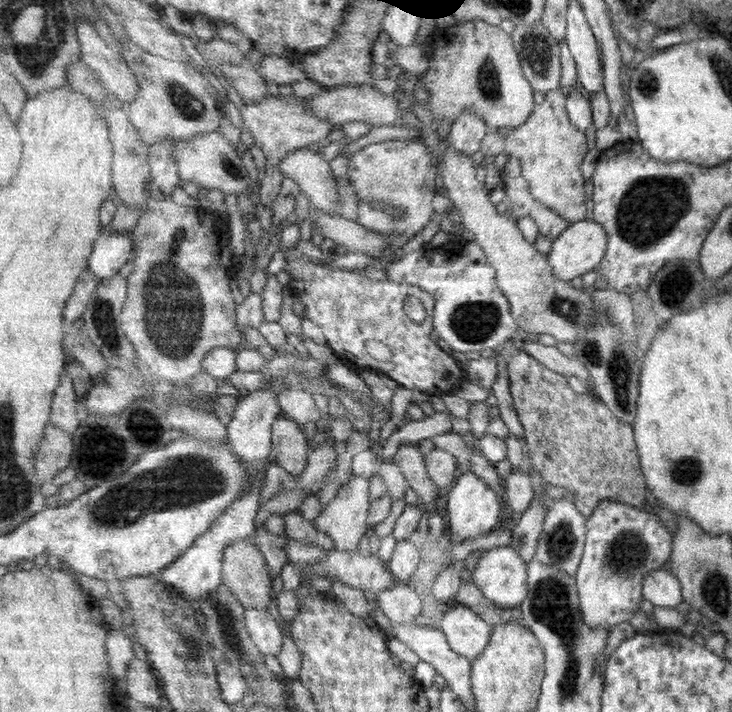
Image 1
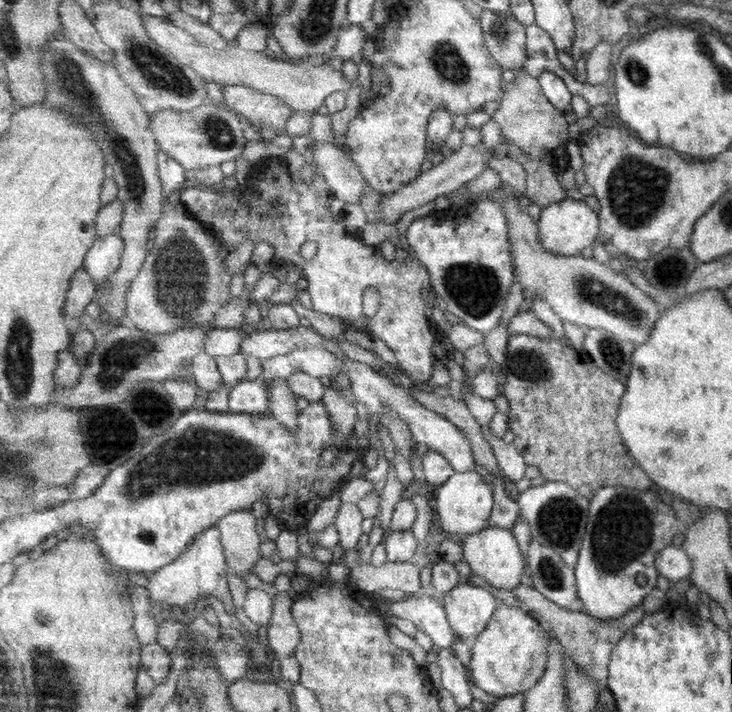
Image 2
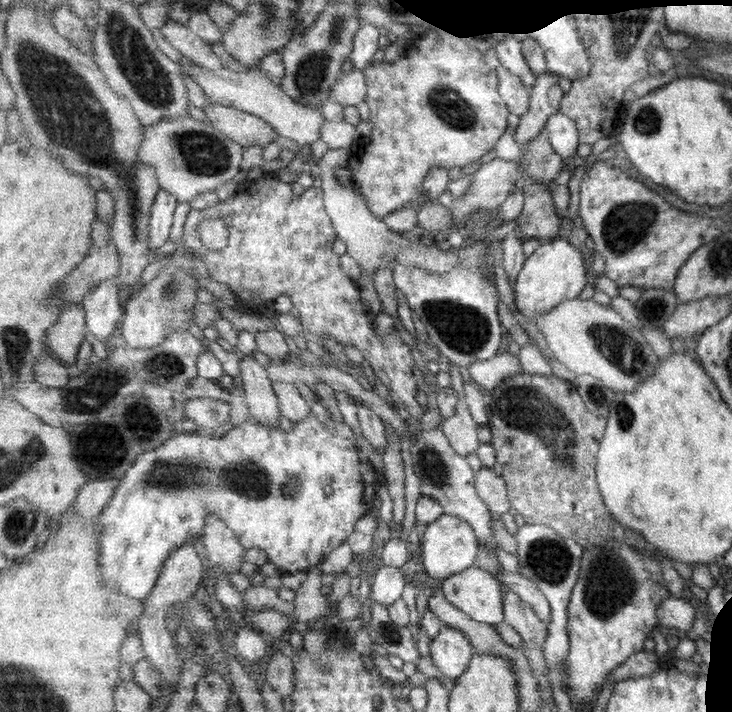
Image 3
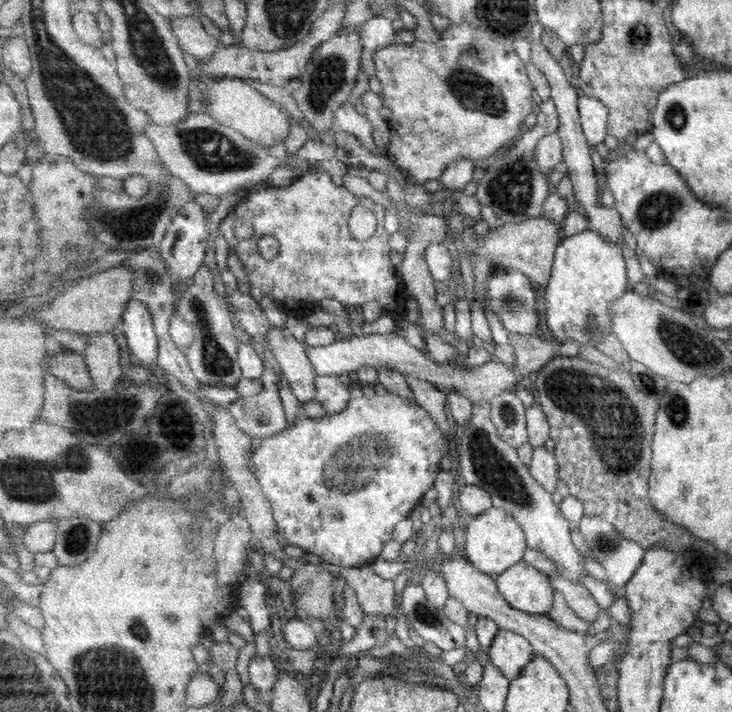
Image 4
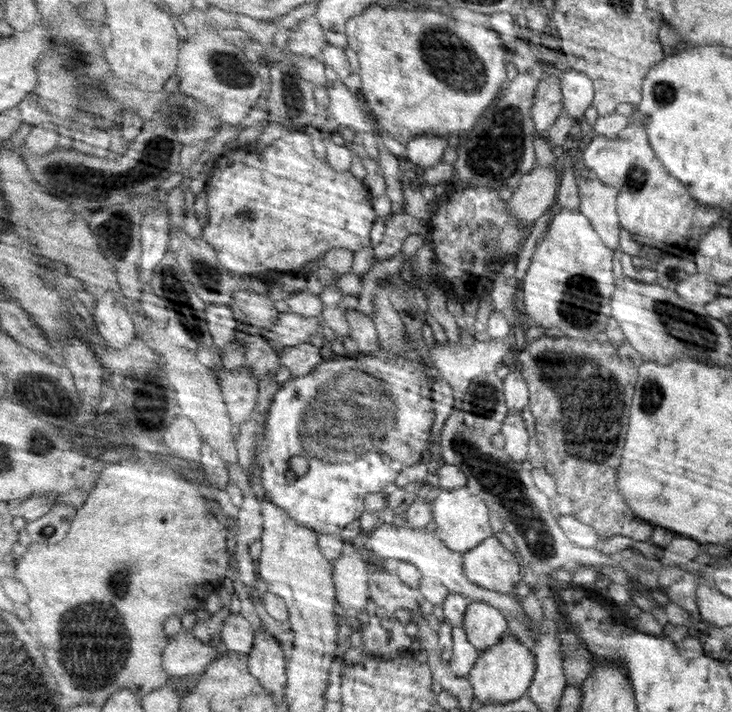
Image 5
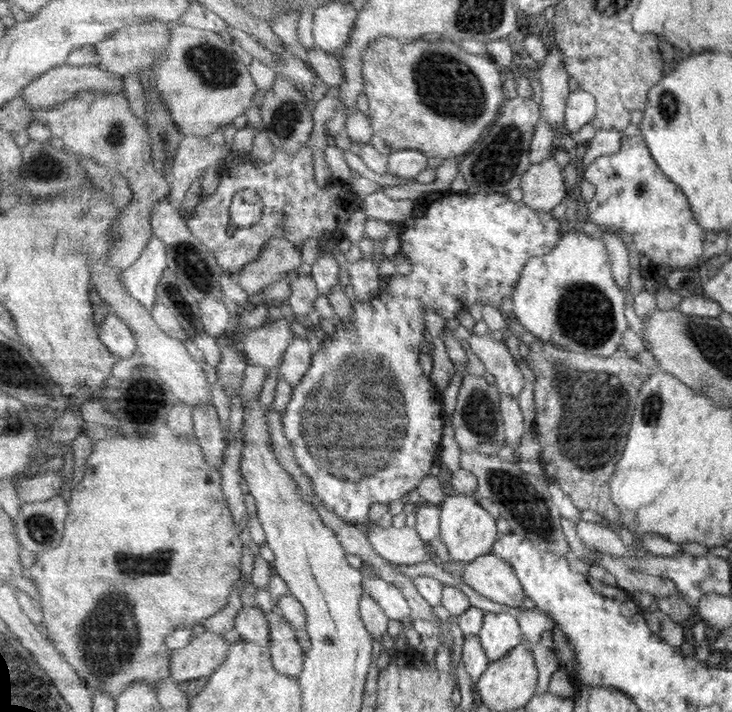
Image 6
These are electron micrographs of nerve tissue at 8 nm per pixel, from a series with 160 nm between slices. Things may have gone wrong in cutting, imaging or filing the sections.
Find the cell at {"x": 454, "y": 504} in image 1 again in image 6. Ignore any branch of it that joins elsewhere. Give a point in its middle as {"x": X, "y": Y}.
{"x": 469, "y": 531}

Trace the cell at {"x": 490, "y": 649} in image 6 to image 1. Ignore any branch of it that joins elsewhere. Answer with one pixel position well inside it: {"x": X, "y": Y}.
{"x": 469, "y": 634}

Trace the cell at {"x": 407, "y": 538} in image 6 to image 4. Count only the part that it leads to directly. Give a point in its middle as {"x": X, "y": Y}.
{"x": 572, "y": 654}

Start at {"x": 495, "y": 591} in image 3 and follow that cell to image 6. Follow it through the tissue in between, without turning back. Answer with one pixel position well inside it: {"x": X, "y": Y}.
{"x": 493, "y": 577}

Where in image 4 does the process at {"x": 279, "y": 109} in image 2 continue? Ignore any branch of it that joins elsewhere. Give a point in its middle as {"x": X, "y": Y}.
{"x": 237, "y": 104}

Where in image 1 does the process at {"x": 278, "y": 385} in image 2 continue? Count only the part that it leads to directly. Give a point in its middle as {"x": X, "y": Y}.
{"x": 291, "y": 445}

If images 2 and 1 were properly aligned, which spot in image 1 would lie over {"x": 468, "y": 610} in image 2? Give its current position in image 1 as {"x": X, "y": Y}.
{"x": 466, "y": 641}

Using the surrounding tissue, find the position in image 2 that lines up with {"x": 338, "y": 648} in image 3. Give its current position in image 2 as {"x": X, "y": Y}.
{"x": 345, "y": 615}

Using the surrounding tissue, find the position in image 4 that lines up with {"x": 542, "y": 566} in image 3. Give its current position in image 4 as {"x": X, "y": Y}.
{"x": 593, "y": 550}

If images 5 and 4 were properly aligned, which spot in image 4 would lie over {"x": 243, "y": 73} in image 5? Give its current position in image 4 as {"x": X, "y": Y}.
{"x": 264, "y": 110}

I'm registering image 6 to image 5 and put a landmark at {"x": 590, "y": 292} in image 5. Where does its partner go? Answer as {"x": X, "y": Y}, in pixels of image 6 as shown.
{"x": 591, "y": 298}

